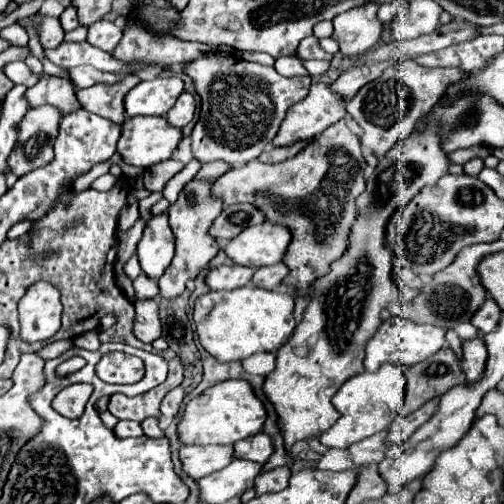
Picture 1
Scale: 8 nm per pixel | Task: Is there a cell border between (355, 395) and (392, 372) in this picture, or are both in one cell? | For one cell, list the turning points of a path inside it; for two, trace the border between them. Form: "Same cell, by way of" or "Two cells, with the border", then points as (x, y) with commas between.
Same cell, by way of (360, 390)

